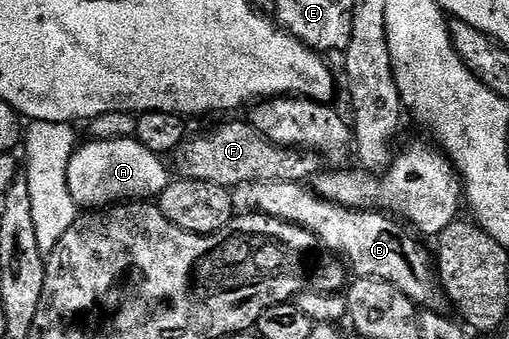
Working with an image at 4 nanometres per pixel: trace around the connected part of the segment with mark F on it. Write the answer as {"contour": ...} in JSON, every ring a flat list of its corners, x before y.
{"contour":[[241,120,221,124,194,140,193,137,186,139,175,153,177,168,181,171,178,173,186,180,215,182,215,186,237,190,240,184,252,186,258,182,309,182,322,171,322,157,318,153,300,148,281,148,263,134,259,134,253,124]]}

